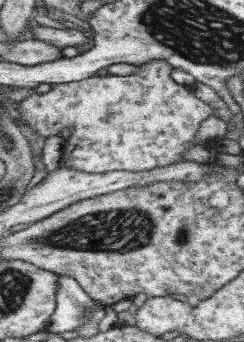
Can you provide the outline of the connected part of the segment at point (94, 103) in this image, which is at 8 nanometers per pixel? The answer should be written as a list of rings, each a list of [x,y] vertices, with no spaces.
[[[161,58],[138,65],[138,70],[130,75],[95,75],[81,81],[52,84],[47,93],[35,93],[19,105],[21,121],[27,121],[27,125],[44,138],[59,136],[65,127],[70,127],[71,135],[63,146],[61,164],[77,171],[90,174],[114,171],[146,172],[176,164],[183,157],[183,153],[192,147],[187,143],[197,137],[201,123],[213,117],[215,112],[207,103],[193,95],[191,87],[179,85],[171,77],[173,68],[168,61]]]

